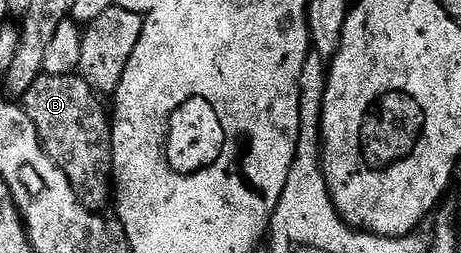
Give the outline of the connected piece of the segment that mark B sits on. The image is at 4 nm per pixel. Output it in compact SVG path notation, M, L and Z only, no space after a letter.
M43 73L38 80L34 80L34 84L30 84L30 88L22 96L23 108L38 132L38 140L42 144L46 156L50 156L50 160L54 160L54 164L58 164L58 168L62 168L62 172L70 180L70 188L74 188L78 200L93 212L103 211L103 206L107 202L109 205L114 194L112 123L109 111L107 109L104 111L104 106L100 101L102 101L101 95L92 90L90 84L79 73L63 74L62 76Z

